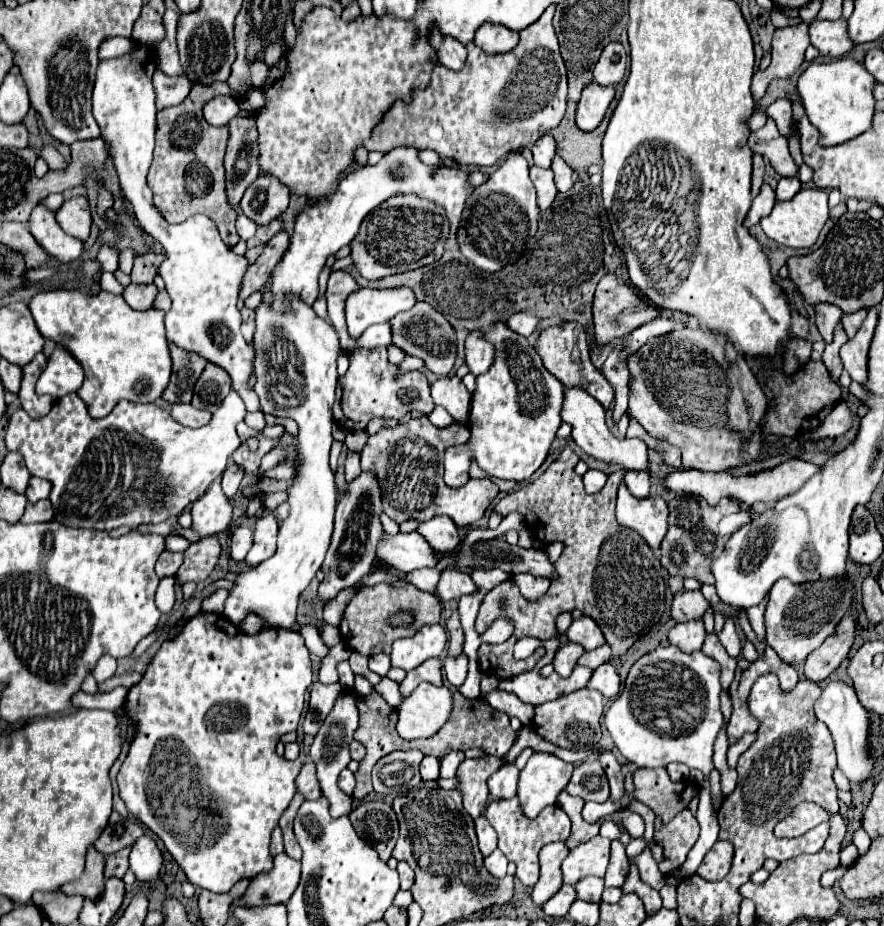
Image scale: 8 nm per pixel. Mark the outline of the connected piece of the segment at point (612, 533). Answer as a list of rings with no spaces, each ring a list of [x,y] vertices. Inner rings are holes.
[[[565,449],[539,479],[519,491],[509,493],[495,505],[495,511],[501,515],[519,511],[525,517],[527,529],[535,539],[563,541],[565,551],[555,563],[557,577],[551,579],[549,591],[539,601],[525,601],[513,581],[503,581],[485,595],[475,621],[475,631],[479,635],[485,633],[499,617],[509,617],[515,623],[515,633],[509,641],[501,645],[479,647],[479,667],[487,675],[495,675],[497,679],[509,679],[519,673],[531,671],[545,655],[545,648],[537,648],[525,661],[515,661],[513,645],[521,637],[537,637],[543,641],[543,635],[549,635],[544,640],[556,635],[558,631],[555,621],[563,611],[585,609],[585,615],[593,617],[599,623],[605,639],[613,649],[613,657],[625,655],[627,649],[639,637],[643,637],[663,615],[663,567],[655,553],[649,549],[649,545],[641,539],[641,535],[637,535],[637,531],[633,529],[621,527],[615,519],[617,491],[625,471],[611,473],[601,493],[587,495],[581,477],[573,471],[579,461],[579,457],[571,449]],[[501,601],[507,601],[507,607],[501,607]]]

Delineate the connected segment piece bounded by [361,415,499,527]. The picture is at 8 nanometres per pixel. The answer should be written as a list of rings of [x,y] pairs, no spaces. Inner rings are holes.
[[[425,415],[411,419],[409,423],[399,423],[397,427],[383,427],[373,437],[369,437],[361,451],[361,467],[377,471],[377,477],[381,479],[381,491],[385,491],[383,507],[393,521],[429,521],[437,515],[447,515],[457,523],[457,527],[467,527],[485,515],[499,493],[499,487],[491,479],[471,479],[471,483],[465,483],[459,489],[451,489],[445,485],[441,475],[443,449],[455,445],[455,441],[465,439],[469,439],[467,425],[453,423],[441,429],[435,427]],[[387,443],[395,445],[393,455],[389,455],[389,463],[381,463],[381,455],[385,455]]]

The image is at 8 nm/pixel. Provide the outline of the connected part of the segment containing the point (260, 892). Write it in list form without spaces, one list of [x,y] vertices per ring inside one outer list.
[[[285,853],[273,857],[273,869],[261,873],[255,881],[249,883],[245,893],[245,901],[249,905],[263,905],[263,903],[287,903],[297,889],[299,883],[301,863],[291,859]]]

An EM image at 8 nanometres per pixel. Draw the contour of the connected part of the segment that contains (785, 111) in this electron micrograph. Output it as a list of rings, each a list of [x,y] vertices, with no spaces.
[[[775,99],[767,109],[763,106],[756,105],[755,112],[765,112],[779,127],[783,135],[789,135],[791,127],[791,101],[789,99]]]

